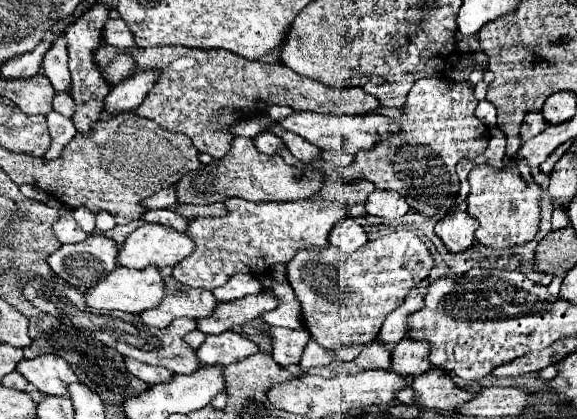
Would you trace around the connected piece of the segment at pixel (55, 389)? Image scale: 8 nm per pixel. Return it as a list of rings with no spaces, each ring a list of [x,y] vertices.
[[[55,354],[39,356],[33,360],[21,360],[17,372],[23,374],[27,382],[31,382],[39,392],[51,396],[67,396],[69,384],[77,382],[77,376],[71,366]]]

